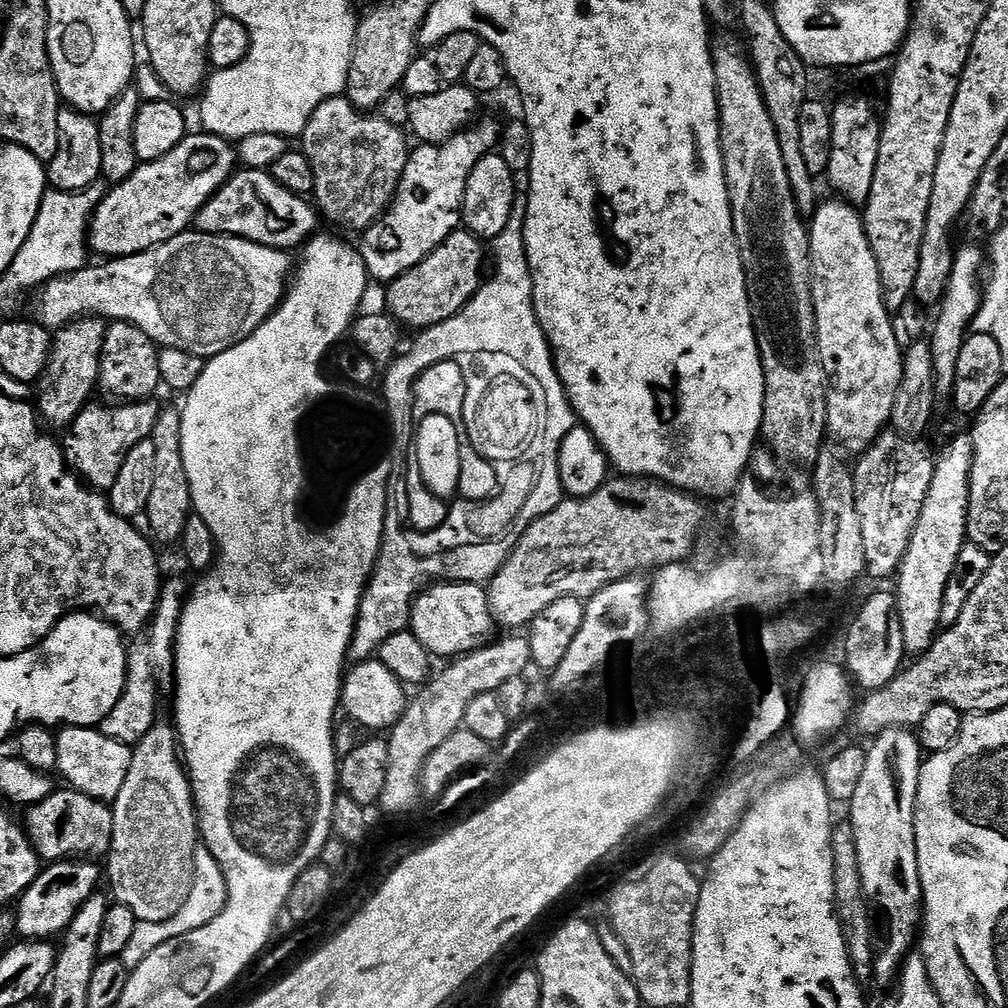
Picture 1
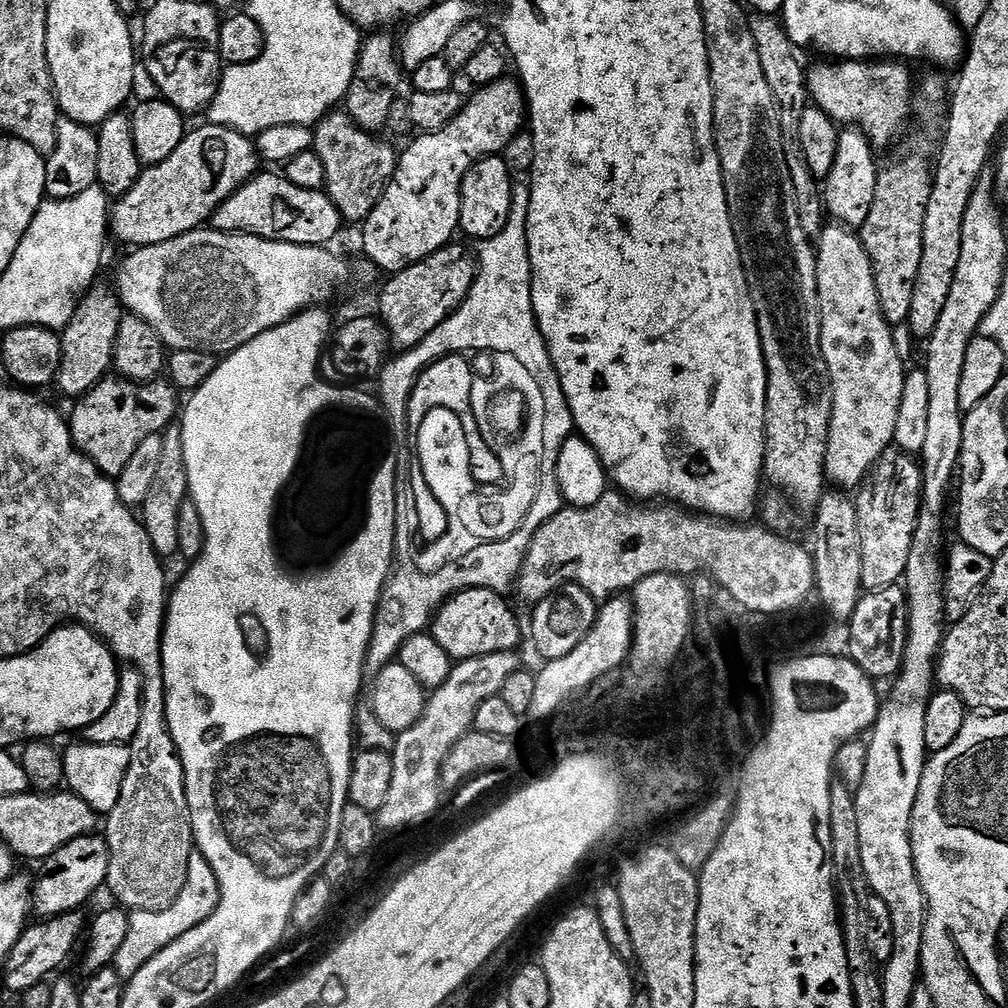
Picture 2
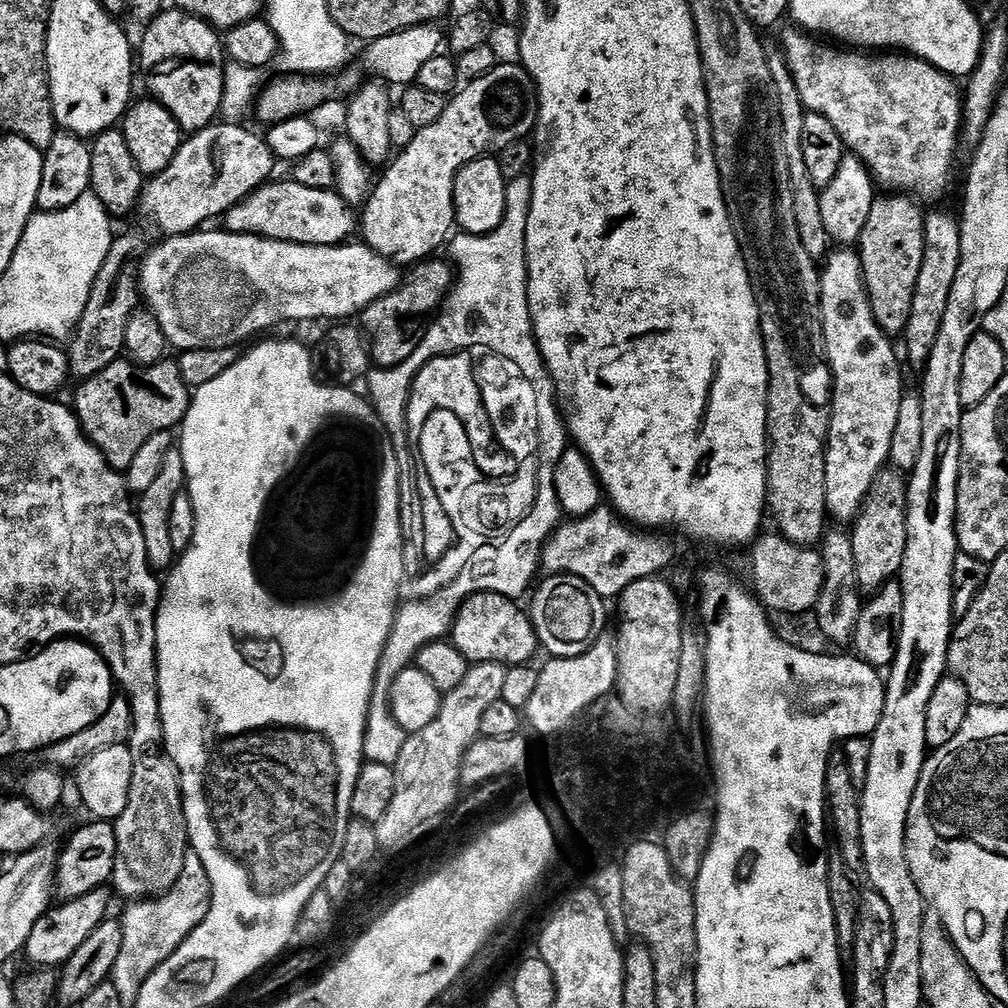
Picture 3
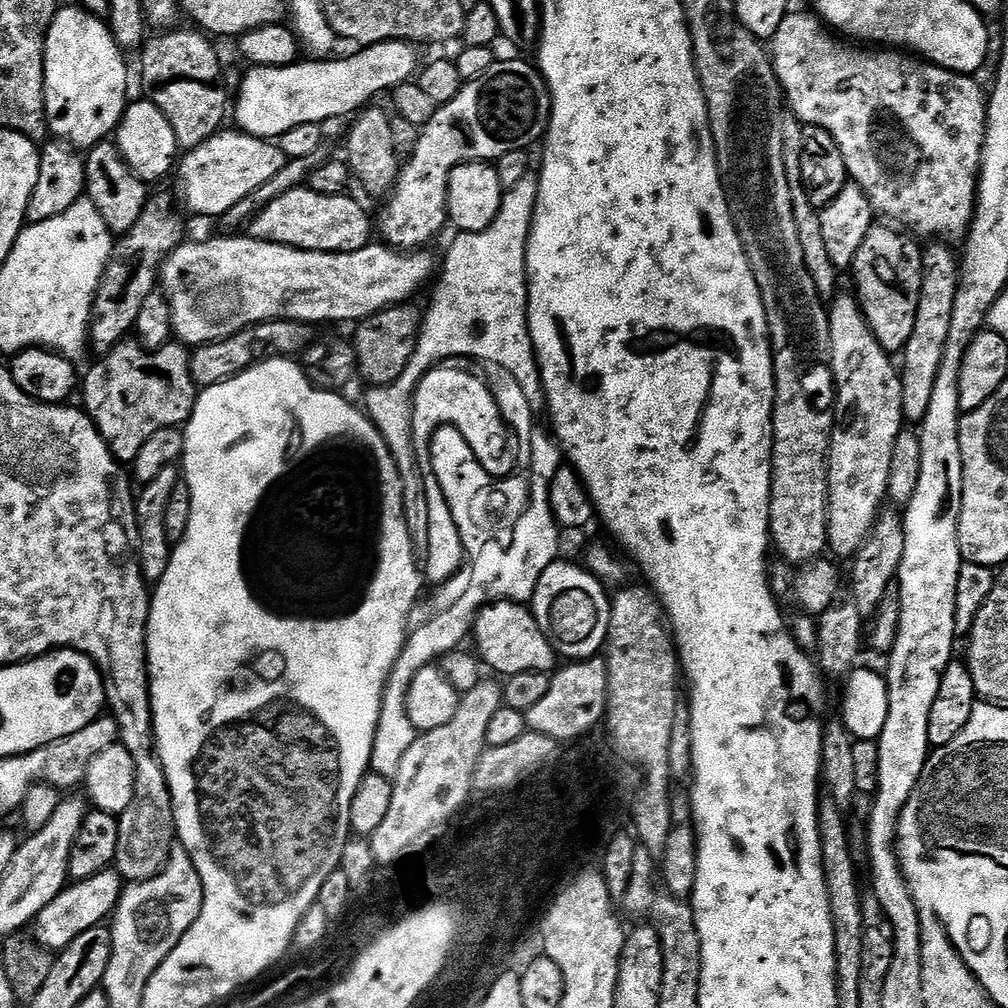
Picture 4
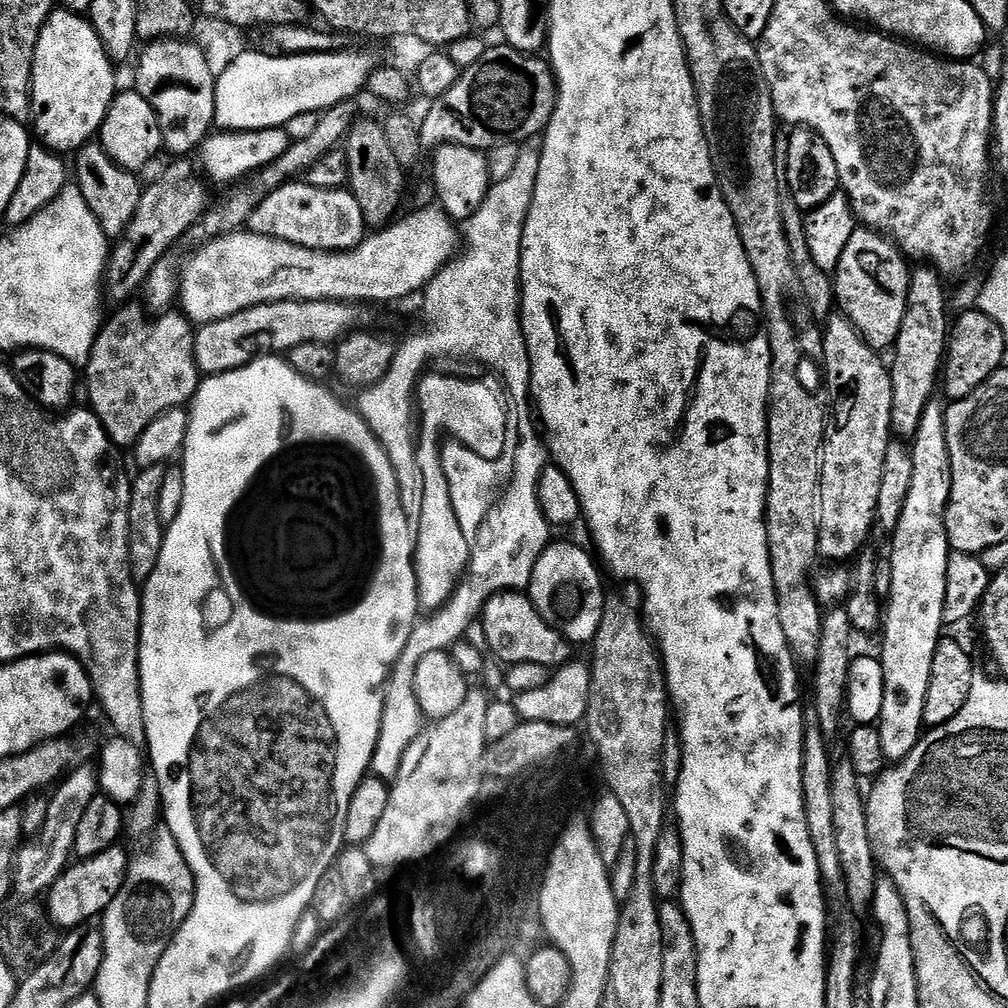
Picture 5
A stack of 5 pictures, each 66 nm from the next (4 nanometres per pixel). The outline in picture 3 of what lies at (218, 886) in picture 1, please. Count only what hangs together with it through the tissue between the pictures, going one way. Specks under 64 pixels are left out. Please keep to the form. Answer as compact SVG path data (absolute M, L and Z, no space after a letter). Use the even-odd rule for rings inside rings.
M191 850L186 854L178 882L169 892L127 905L129 908L125 910L124 917L120 916L118 920L122 930L122 948L110 977L124 1006L135 1005L146 978L150 978L158 965L166 962L166 958L170 958L170 954L174 954L178 946L182 946L186 937L206 918L211 905L212 887L206 866L202 866L202 858L198 858L198 854Z

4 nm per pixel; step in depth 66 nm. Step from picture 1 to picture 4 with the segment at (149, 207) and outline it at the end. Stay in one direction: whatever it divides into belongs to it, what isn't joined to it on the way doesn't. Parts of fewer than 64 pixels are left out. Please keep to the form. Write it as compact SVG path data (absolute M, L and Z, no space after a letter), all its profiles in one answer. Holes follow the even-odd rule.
M221 130L197 148L187 149L183 153L178 164L178 173L180 172L180 192L184 195L184 204L200 216L222 218L232 206L241 202L242 198L254 193L260 186L266 186L267 182L284 168L285 163L286 157L279 143L252 136L248 132Z

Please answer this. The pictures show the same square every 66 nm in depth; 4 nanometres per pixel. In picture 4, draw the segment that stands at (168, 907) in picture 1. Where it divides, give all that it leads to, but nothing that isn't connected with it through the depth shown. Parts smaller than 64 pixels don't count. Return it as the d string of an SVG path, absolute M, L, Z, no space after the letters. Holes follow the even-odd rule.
M136 776L136 780L144 780L144 784L148 784L148 792L144 792L144 796L135 796L129 808L118 816L120 848L116 852L115 863L125 881L153 880L159 872L164 870L164 867L168 865L168 859L172 857L174 845L178 840L176 815L172 809L171 789L160 792L160 781L163 779L165 779L164 776Z

